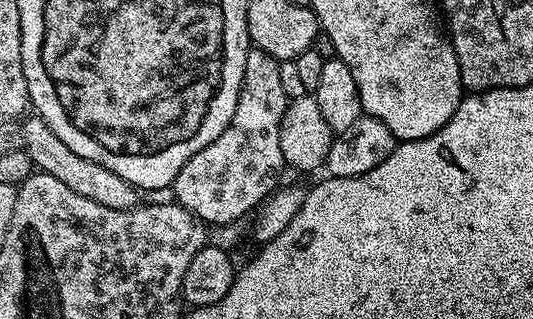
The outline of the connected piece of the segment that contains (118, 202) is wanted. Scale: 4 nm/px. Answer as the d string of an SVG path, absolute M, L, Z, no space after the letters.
M29 115L20 124L20 129L24 139L23 150L30 154L33 169L58 178L58 182L70 186L74 194L82 194L82 198L90 198L90 202L110 206L112 210L130 210L141 203L141 193L130 182L126 182L126 178L118 178L118 174L106 170L106 166L98 166L98 162L90 162L90 158L82 158L82 154L70 150L70 146L66 146L66 142L62 142L62 138L58 138L50 126L46 126L41 116Z

